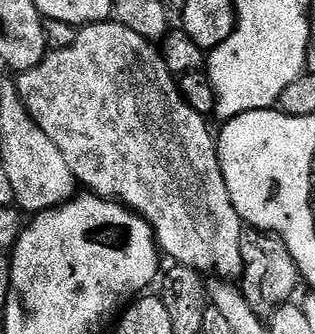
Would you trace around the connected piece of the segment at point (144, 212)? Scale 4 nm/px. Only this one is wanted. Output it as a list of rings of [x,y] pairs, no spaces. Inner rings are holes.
[[[118,22],[89,24],[77,31],[76,41],[68,49],[49,51],[41,64],[19,73],[16,89],[24,108],[30,114],[30,118],[40,127],[42,134],[46,134],[46,138],[50,138],[50,142],[54,142],[54,146],[58,146],[66,166],[75,174],[77,181],[83,187],[84,184],[88,187],[85,189],[89,193],[100,196],[103,200],[115,200],[117,204],[123,205],[135,215],[143,218],[152,227],[159,251],[167,259],[169,256],[172,262],[177,265],[195,268],[201,274],[213,272],[214,275],[221,276],[224,279],[221,281],[224,282],[239,281],[244,274],[242,238],[246,231],[246,225],[238,212],[234,210],[234,204],[230,202],[230,194],[226,190],[226,178],[222,178],[220,156],[216,153],[214,132],[208,129],[209,121],[199,112],[195,112],[181,96],[177,77],[168,67],[167,59],[161,53],[159,56],[152,48],[155,47],[149,41],[143,40],[141,36],[134,34],[134,30],[130,30]]]

